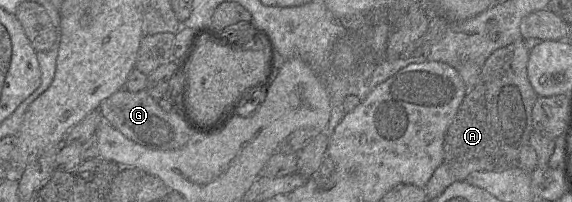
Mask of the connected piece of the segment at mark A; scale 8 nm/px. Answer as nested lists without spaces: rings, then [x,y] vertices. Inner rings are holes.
[[[524,39],[495,50],[484,62],[476,86],[468,89],[443,142],[443,164],[448,166],[456,181],[465,181],[473,172],[503,171],[516,166],[521,149],[529,144],[533,132],[532,109],[539,97],[527,77],[529,52]]]

